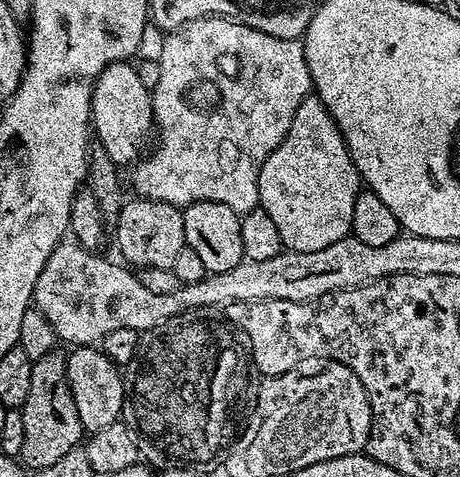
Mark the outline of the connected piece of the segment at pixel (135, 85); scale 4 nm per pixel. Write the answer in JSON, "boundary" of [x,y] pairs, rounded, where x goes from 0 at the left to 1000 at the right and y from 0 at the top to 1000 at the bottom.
{"boundary":[[[283,130],[235,134],[211,168],[202,170],[196,197],[200,277],[248,344],[289,346],[320,317],[317,300],[324,294],[328,300],[330,279],[339,268],[328,199],[328,187],[304,172],[298,140]]]}

